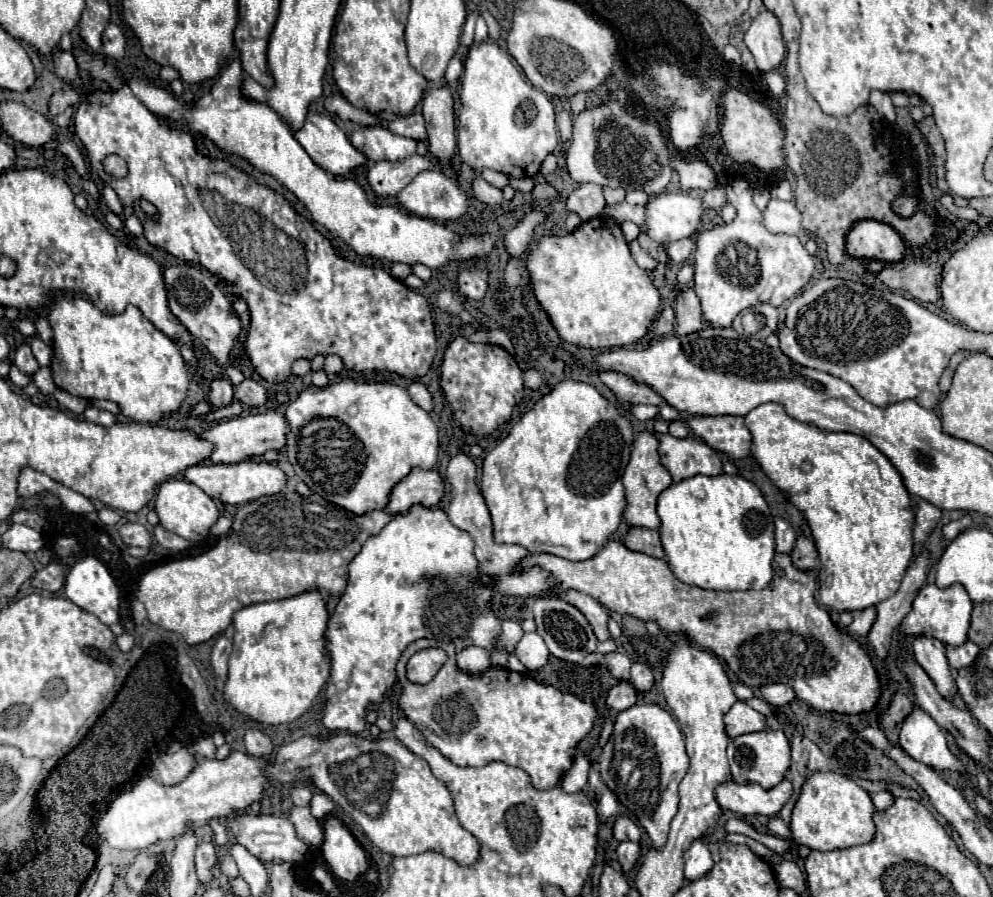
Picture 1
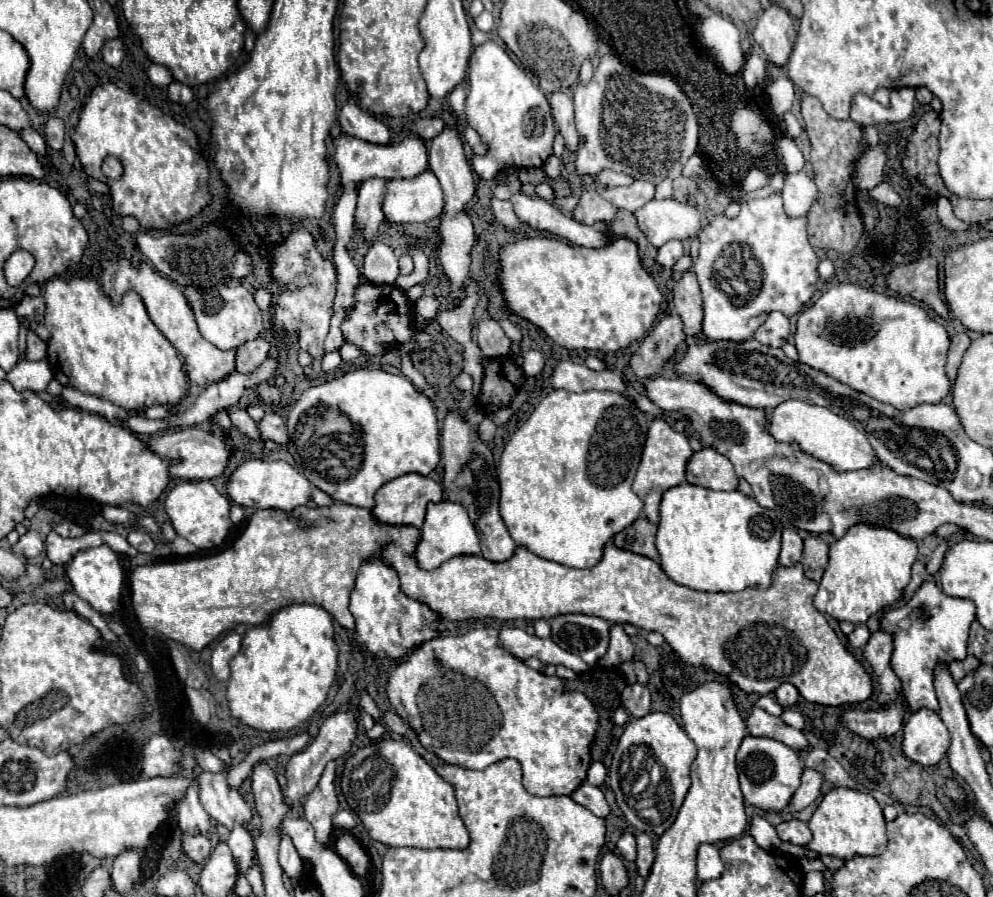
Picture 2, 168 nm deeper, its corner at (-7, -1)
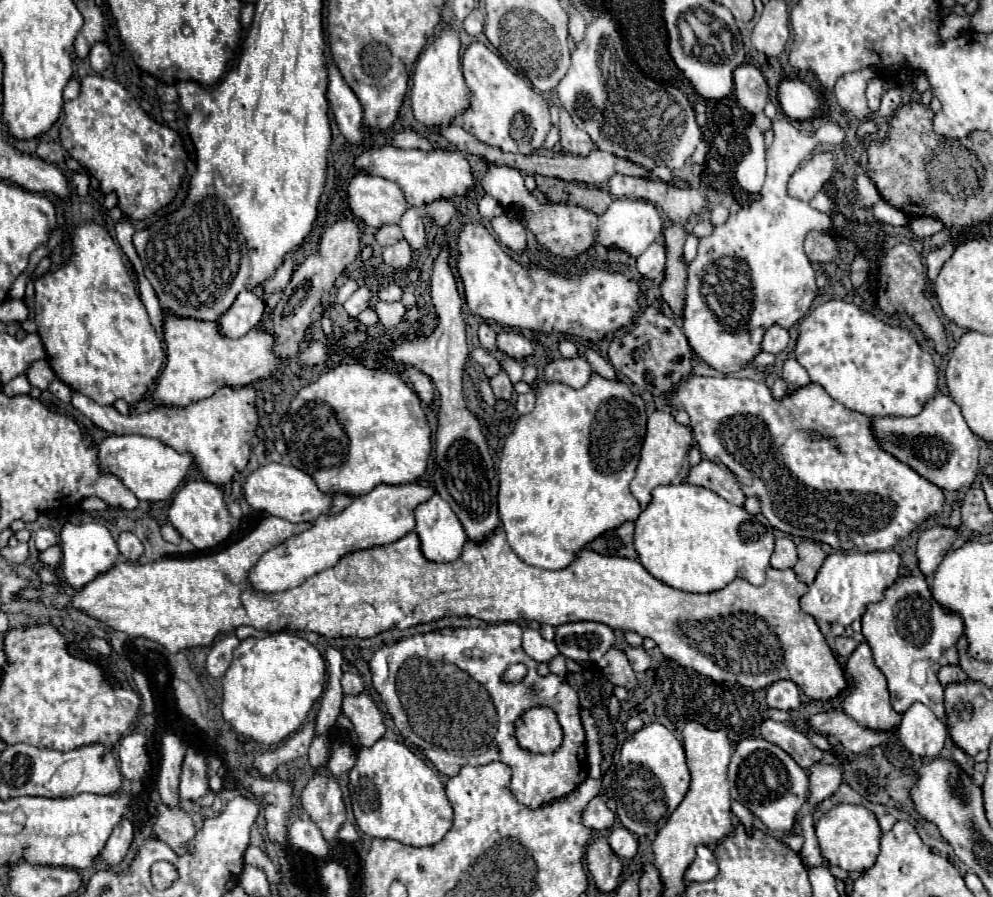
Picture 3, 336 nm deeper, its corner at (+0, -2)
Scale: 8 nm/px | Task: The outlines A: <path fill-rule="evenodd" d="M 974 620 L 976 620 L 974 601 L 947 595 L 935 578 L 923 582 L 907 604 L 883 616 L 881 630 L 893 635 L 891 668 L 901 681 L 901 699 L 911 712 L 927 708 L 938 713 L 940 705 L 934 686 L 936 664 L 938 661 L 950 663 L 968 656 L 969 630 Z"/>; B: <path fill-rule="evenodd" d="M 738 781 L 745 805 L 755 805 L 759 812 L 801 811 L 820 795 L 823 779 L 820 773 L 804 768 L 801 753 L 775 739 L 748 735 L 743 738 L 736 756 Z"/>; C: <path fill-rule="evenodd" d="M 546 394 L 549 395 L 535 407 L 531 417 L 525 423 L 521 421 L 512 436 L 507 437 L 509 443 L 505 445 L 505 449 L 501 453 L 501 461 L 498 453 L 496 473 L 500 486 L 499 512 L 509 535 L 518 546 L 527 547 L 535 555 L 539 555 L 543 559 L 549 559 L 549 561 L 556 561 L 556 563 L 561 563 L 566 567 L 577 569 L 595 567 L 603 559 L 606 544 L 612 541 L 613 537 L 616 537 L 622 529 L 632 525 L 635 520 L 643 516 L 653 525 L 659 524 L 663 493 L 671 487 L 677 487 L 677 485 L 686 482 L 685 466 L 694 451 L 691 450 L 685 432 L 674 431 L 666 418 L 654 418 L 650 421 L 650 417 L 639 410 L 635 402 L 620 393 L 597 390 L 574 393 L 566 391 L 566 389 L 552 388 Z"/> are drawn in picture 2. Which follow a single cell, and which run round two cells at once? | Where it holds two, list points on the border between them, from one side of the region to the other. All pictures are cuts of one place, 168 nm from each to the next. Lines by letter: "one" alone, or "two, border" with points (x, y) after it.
A: one
B: two, border (804, 768), (799, 784), (790, 797), (788, 808)
C: two, border (649, 420), (644, 445), (631, 484), (631, 489), (642, 502), (642, 515)

